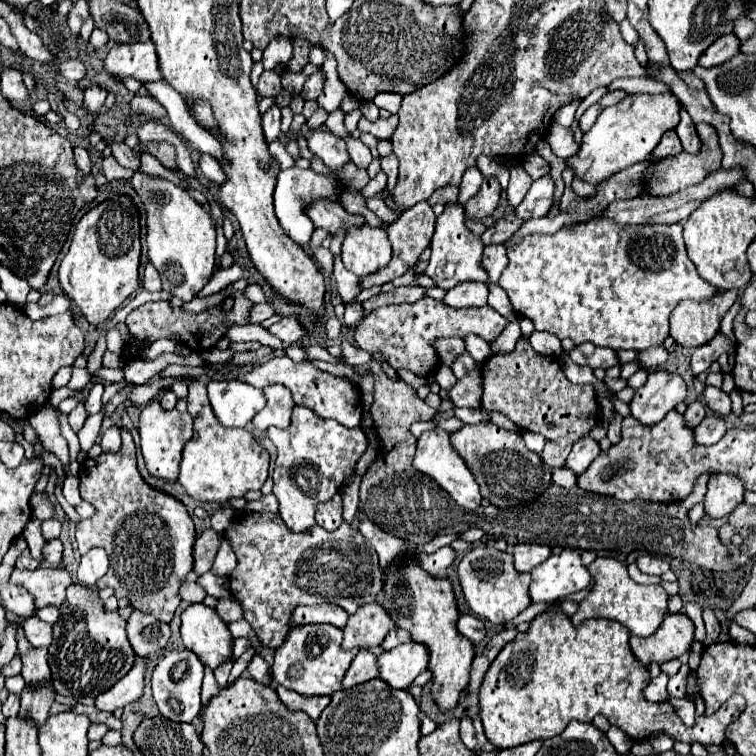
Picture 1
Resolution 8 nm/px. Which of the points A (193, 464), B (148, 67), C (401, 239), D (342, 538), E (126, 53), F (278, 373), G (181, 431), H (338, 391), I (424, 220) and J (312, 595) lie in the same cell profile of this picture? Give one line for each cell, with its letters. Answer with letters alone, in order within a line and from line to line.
A
B E
C I
D J
F H
G

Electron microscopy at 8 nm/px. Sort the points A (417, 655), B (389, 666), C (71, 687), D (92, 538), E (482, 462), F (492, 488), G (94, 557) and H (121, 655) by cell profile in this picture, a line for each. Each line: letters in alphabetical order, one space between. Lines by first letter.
A B
C H
D
E F
G

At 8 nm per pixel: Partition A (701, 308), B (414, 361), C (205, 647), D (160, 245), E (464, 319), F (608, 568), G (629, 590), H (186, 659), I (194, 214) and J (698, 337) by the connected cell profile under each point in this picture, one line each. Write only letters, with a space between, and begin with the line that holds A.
A J
B E
C
D I
F G
H

